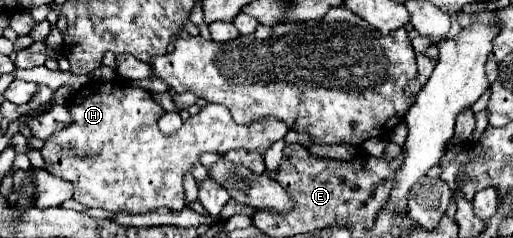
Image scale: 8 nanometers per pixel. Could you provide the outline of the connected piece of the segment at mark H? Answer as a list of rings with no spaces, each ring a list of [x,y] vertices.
[[[91,80],[87,86],[83,86],[71,96],[67,108],[73,118],[71,124],[55,132],[49,140],[45,140],[45,146],[41,148],[45,170],[51,172],[53,176],[71,182],[75,186],[73,200],[77,200],[79,204],[87,208],[103,208],[109,212],[129,210],[133,214],[141,214],[147,210],[155,210],[159,206],[181,210],[185,208],[183,176],[185,172],[191,170],[193,162],[199,160],[201,152],[225,154],[233,148],[235,150],[245,148],[263,154],[273,142],[281,140],[289,132],[287,124],[273,116],[255,120],[251,124],[235,124],[231,120],[229,108],[221,104],[207,104],[205,108],[201,108],[199,114],[191,116],[175,134],[165,136],[157,126],[157,120],[163,116],[163,108],[151,98],[151,94],[139,86],[131,86],[115,80],[113,82]]]

